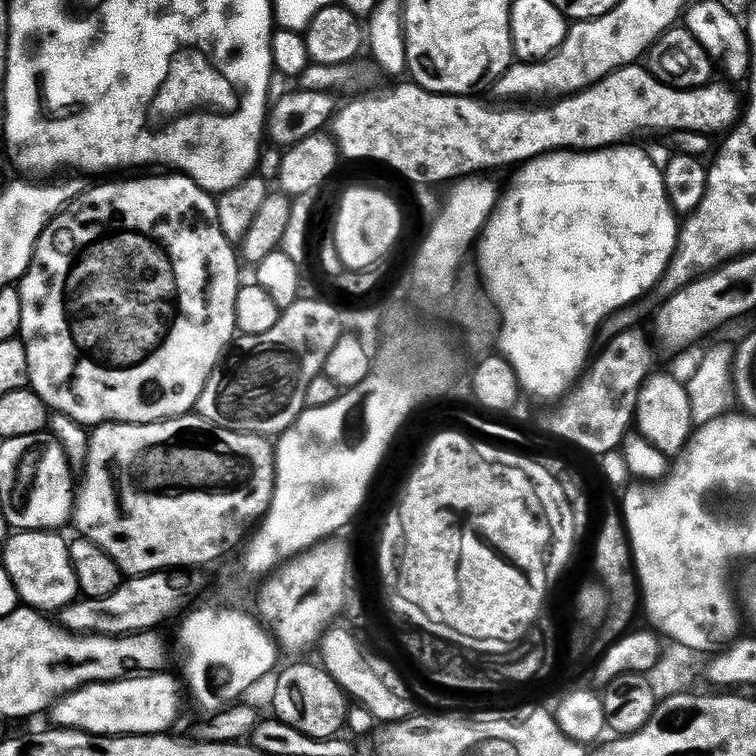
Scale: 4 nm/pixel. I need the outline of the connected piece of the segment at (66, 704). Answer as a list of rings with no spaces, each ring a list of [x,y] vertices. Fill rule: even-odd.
[[[167,671],[132,674],[109,684],[91,684],[56,701],[50,709],[51,723],[62,728],[76,728],[95,736],[158,736],[173,731],[180,716],[180,684]]]

